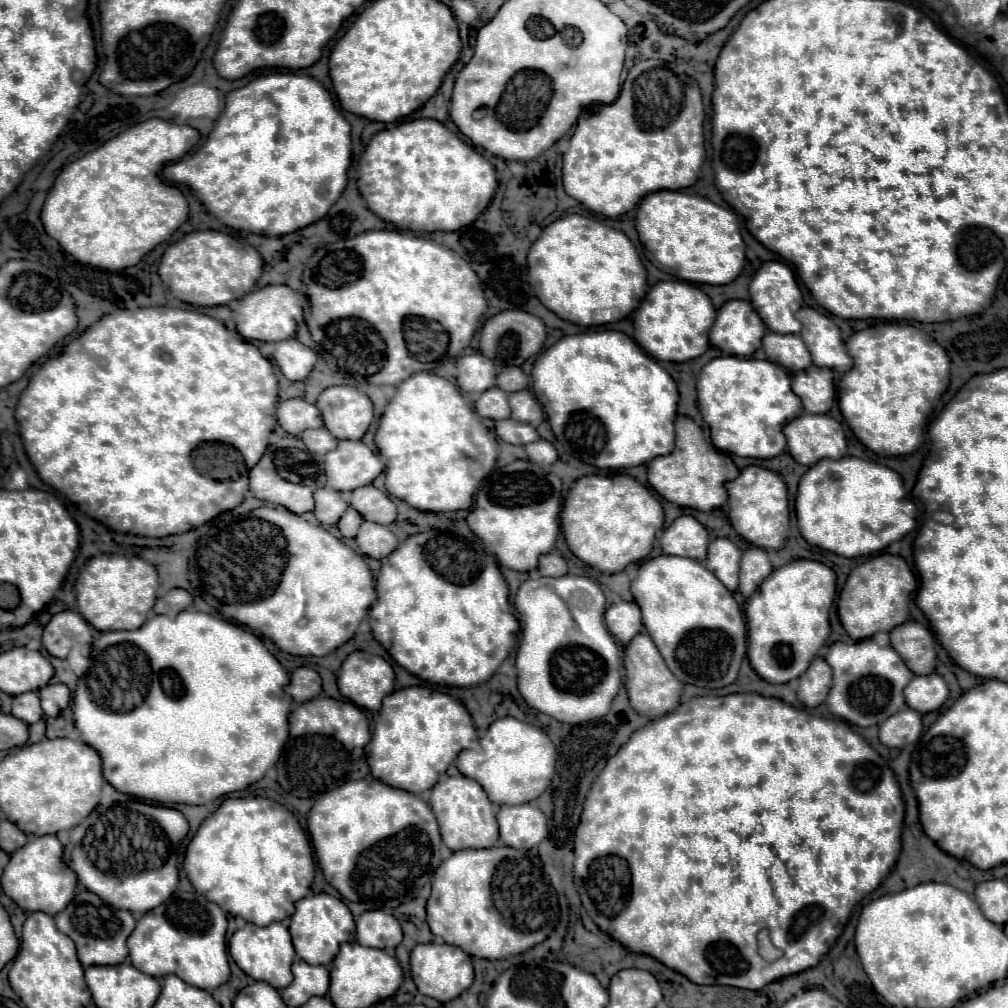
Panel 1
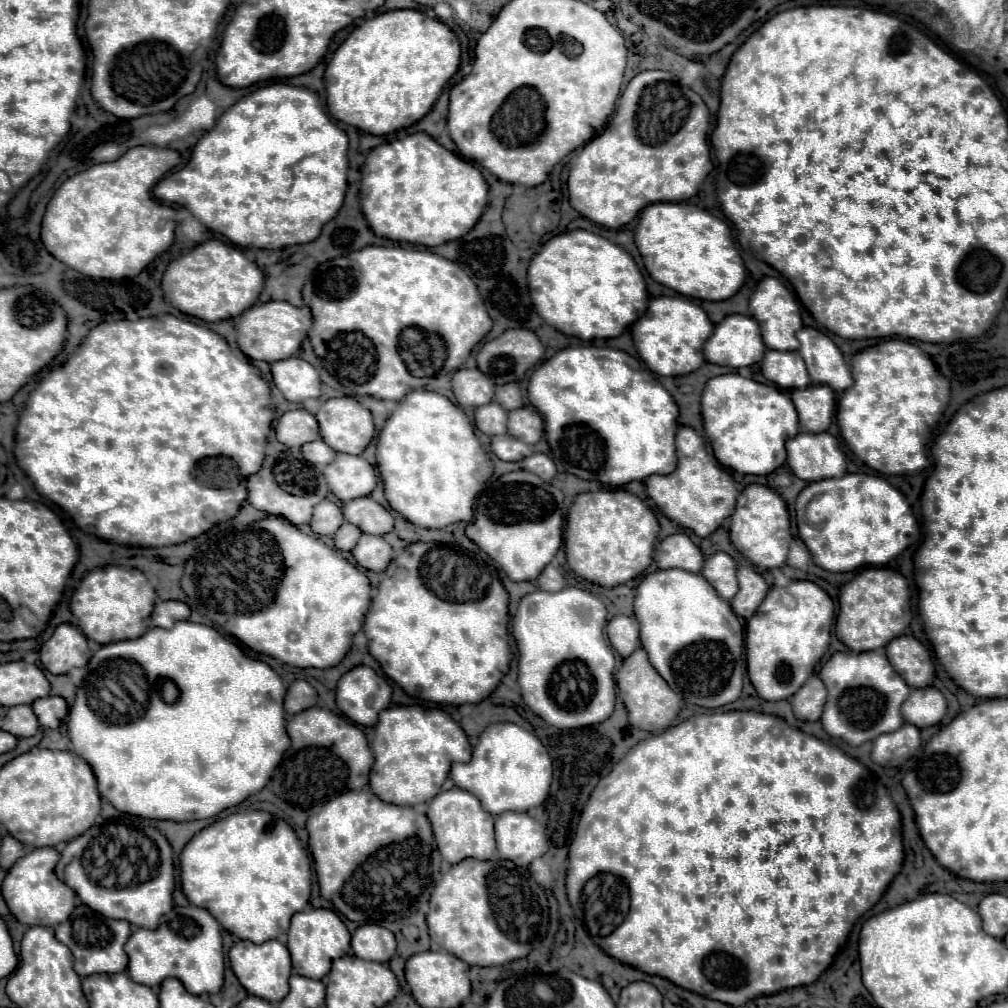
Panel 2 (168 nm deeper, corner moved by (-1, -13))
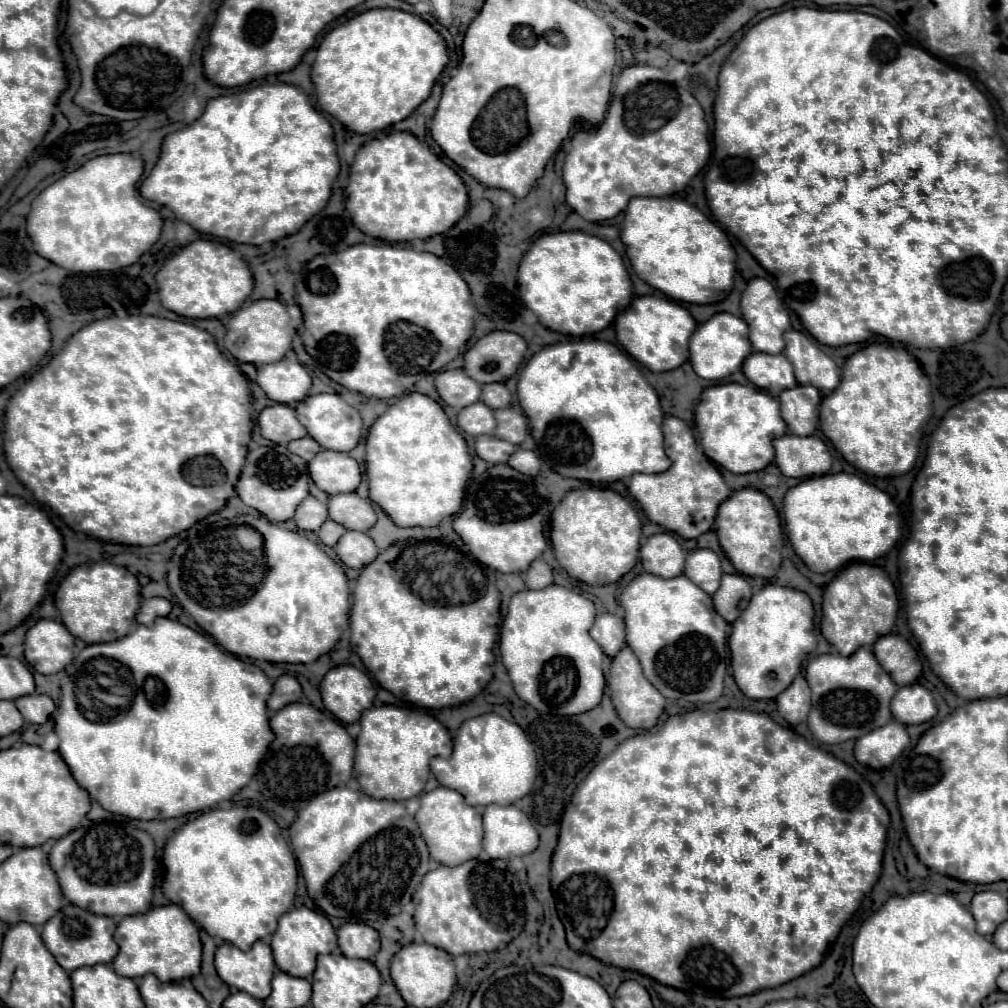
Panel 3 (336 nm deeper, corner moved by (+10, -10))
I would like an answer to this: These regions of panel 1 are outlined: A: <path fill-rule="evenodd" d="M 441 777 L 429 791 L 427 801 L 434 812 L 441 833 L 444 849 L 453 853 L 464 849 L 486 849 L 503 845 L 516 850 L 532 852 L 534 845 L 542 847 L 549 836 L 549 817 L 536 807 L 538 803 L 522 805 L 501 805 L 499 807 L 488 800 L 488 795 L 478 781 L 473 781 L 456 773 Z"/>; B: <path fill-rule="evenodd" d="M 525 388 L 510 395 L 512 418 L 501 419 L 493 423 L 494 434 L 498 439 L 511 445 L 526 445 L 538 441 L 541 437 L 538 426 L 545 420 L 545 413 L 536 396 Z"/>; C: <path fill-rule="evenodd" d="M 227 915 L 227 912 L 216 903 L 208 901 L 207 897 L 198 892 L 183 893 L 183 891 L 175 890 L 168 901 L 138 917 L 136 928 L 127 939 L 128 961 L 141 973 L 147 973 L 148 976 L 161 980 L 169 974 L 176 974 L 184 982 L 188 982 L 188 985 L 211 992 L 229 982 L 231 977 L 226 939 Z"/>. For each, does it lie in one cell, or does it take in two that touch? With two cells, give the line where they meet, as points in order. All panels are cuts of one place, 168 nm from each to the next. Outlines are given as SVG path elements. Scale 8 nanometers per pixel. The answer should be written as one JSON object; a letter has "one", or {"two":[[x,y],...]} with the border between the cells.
{"A":{"two":[[498,807],[496,810],[496,824],[498,826],[500,844]]},"B":{"two":[[510,418],[531,424],[536,428]]},"C":"one"}

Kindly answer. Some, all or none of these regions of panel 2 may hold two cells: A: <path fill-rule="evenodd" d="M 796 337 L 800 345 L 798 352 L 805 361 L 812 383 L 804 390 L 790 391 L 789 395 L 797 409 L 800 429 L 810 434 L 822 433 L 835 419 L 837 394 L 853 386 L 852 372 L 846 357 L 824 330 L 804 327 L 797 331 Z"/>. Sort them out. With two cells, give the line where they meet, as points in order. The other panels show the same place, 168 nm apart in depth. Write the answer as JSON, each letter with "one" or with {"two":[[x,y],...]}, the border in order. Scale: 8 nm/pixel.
{"A":{"two":[[812,383],[824,383],[836,394]]}}

